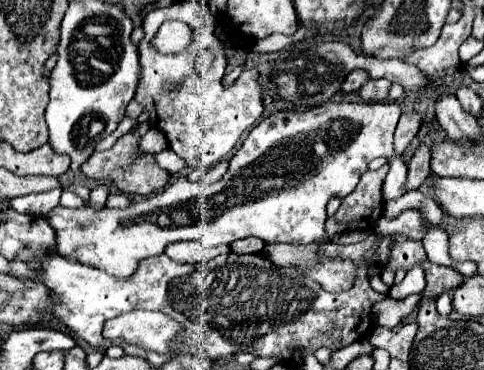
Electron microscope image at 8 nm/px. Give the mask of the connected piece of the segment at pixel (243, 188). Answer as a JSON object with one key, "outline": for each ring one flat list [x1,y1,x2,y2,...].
{"outline":[[326,102,308,112,282,110,282,112,270,114,250,130,242,148,232,156,228,172,222,176,222,180,214,184,206,184,204,180,190,182,188,178,178,178,174,184,166,186,166,190,142,202,134,202,124,210,108,210,108,208,68,210,68,208,56,206,46,216,48,223,56,230,56,251,82,264,102,268,116,278,126,278,136,270,138,260,148,256,158,256,164,252,164,248,170,242,180,242,180,240,200,240,204,242,204,246,232,244,234,240,248,238,248,236,260,238,266,244,286,242,294,246,324,244,324,242,340,245,359,243,372,235,373,230,357,231,357,233,352,231,332,238,326,234,324,230,326,204,332,198,346,198,360,182,360,176,368,170,368,162,372,162,378,156,386,156,390,164,389,173,382,187,384,201,388,202,405,194,407,164,392,148,392,136,400,114,402,114,400,102,370,102,370,104]]}

